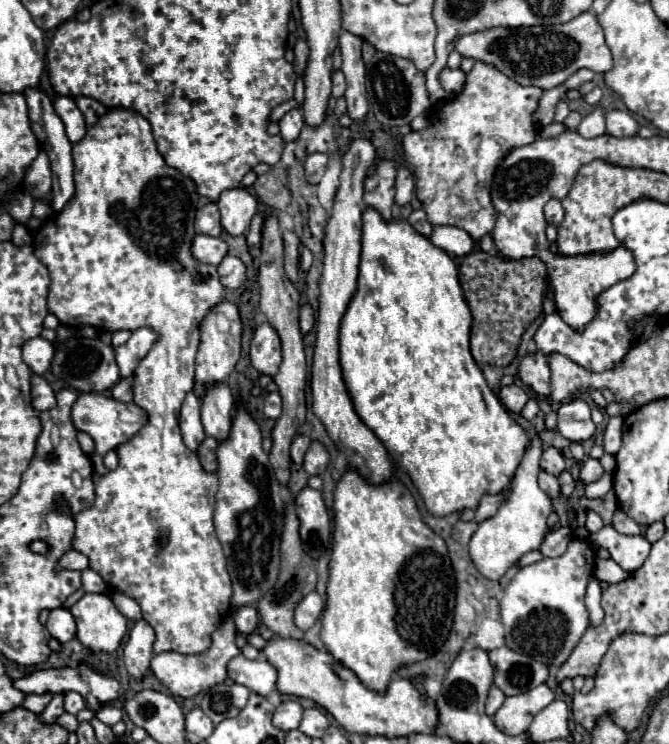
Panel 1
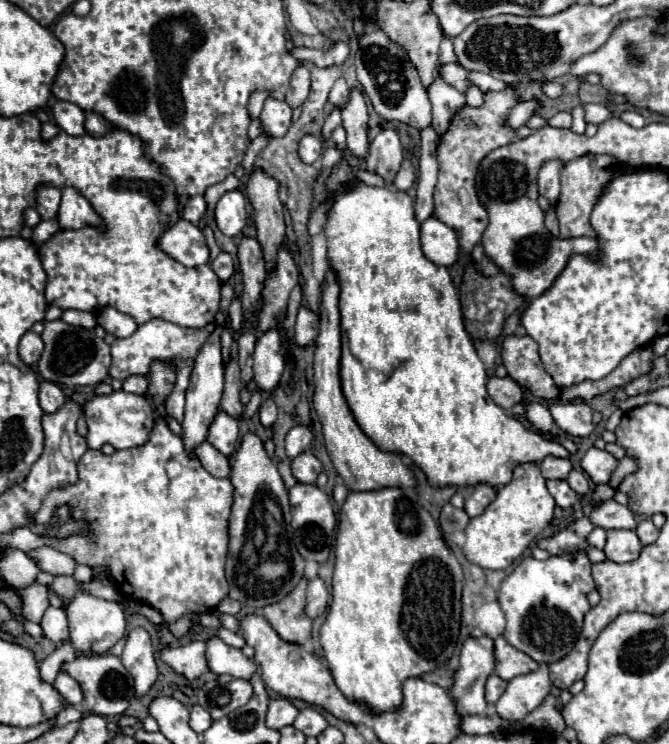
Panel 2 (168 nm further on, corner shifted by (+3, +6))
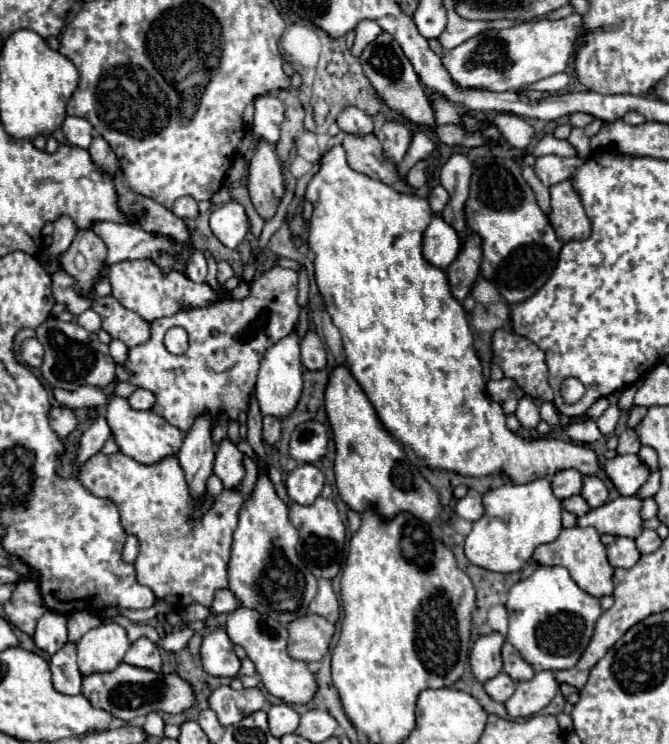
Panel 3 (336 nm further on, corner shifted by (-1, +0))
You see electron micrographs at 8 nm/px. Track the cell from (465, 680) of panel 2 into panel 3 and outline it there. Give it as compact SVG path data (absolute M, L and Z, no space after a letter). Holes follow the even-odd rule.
M496 632L480 636L472 650L470 650L470 668L478 682L486 682L502 672L502 658L500 648L504 644L504 638Z

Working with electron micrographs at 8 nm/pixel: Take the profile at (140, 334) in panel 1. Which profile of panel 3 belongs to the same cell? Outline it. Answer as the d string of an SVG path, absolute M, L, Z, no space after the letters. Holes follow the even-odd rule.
M274 266L252 282L246 300L236 302L228 298L210 308L182 310L170 318L154 320L150 340L130 348L126 362L116 364L116 378L156 392L156 414L182 432L204 410L216 416L220 408L226 408L228 416L236 418L240 410L248 408L248 394L256 384L260 358L272 344L288 336L298 322L296 284L298 274L294 270ZM172 326L184 328L190 338L190 348L180 356L170 354L162 342L166 330Z

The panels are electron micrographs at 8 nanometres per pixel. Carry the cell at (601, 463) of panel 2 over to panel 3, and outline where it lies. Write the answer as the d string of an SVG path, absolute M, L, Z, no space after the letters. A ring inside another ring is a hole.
M636 454L616 456L616 458L606 460L604 472L608 474L608 478L612 480L612 484L622 496L634 496L636 490L650 476L650 470L640 462Z

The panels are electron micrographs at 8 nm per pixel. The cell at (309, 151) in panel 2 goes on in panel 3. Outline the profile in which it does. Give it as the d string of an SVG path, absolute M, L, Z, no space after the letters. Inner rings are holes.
M302 132L296 138L296 148L298 148L298 156L302 156L304 160L308 160L312 164L322 158L320 148L316 144L316 134L312 134L312 132Z

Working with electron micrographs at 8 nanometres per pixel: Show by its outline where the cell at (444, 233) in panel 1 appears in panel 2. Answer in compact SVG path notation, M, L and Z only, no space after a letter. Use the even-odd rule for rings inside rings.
M430 216L426 222L422 222L420 238L422 252L430 262L438 266L452 266L458 260L458 236L436 216Z

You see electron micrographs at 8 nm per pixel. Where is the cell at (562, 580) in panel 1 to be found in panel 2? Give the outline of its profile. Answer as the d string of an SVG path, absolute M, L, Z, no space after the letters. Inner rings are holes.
M582 552L550 556L548 560L536 560L530 554L523 556L498 592L498 602L506 614L504 638L536 662L552 664L562 660L582 632L584 614L590 610L586 596L592 590L590 562Z

